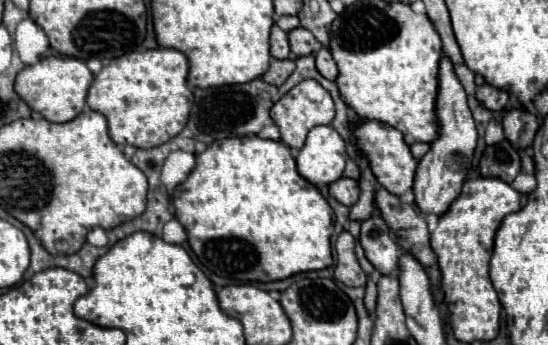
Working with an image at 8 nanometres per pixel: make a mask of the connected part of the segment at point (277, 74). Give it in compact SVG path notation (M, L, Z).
M272 58L272 60L270 60L270 68L268 68L268 72L266 72L262 78L264 78L268 84L280 86L280 84L284 84L284 80L294 72L294 68L296 68L296 64L294 64L294 60L290 60L290 58L286 58L286 60Z

